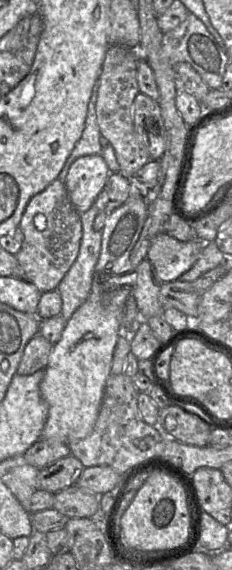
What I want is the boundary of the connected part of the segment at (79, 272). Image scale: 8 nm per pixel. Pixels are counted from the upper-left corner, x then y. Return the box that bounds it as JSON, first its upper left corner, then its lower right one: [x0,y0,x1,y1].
[56,204,102,321]

